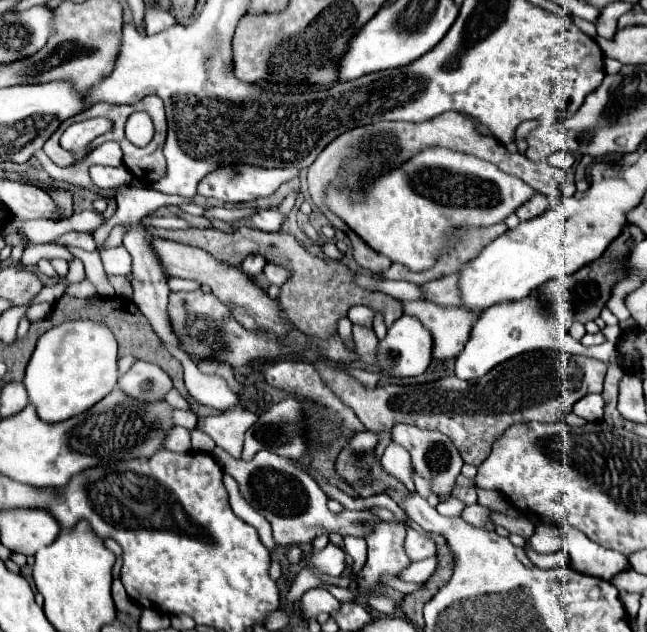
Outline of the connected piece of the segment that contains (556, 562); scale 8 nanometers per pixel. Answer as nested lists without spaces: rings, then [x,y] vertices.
[[[526,545],[524,549],[526,549],[528,557],[530,557],[538,567],[542,567],[542,569],[550,569],[550,567],[568,567],[568,565],[570,565],[570,555],[568,555],[568,551],[566,551],[564,547],[558,549],[558,551],[554,551],[554,553],[548,553],[548,555],[540,555],[540,553],[532,551],[528,545]]]

